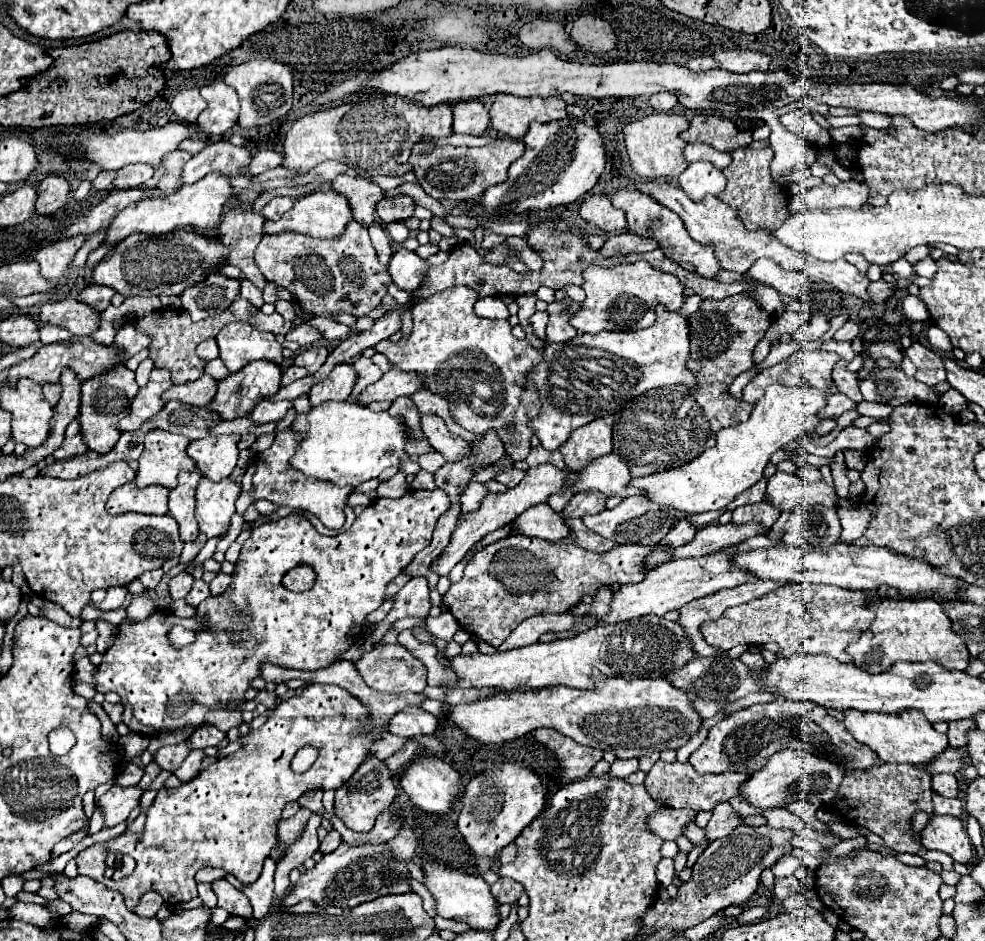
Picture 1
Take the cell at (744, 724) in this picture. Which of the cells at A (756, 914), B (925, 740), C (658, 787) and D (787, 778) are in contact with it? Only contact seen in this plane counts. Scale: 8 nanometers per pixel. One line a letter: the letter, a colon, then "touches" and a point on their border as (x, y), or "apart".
A: apart
B: touches (861, 742)
C: touches (715, 773)
D: touches (803, 750)

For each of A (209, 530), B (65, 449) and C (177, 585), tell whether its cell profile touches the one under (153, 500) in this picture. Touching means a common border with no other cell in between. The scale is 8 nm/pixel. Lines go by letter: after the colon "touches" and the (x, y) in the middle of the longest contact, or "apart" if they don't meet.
A: apart
B: apart
C: apart

